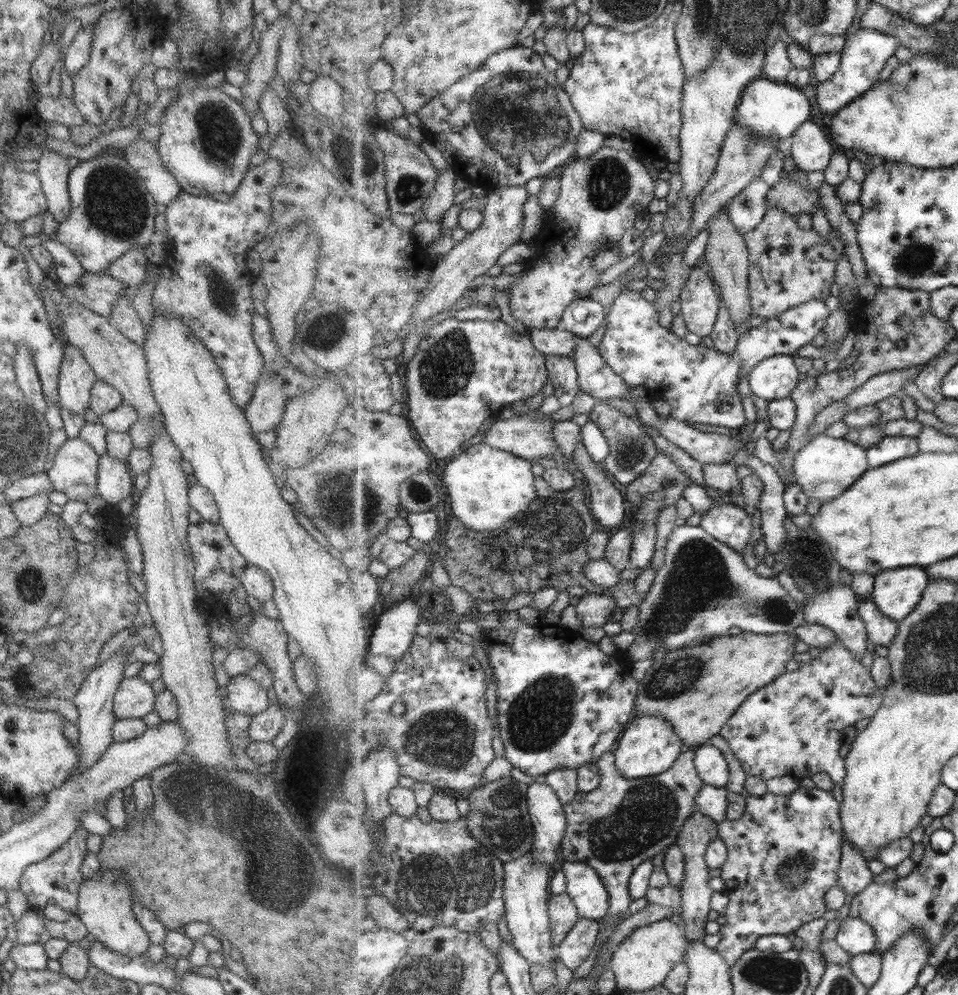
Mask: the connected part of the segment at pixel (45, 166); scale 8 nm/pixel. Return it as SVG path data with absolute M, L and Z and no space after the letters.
M43 149L37 164L35 174L39 177L41 190L46 198L46 210L55 221L61 223L71 211L67 190L67 174L70 170L67 159L57 152Z

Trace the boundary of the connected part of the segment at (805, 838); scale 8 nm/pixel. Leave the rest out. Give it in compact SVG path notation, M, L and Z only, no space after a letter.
M799 787L790 795L768 792L763 797L749 795L746 800L747 810L743 817L720 822L718 830L728 846L729 858L721 868L720 878L725 884L723 892L730 901L726 910L728 919L719 930L722 939L717 950L731 968L745 952L755 949L762 937L795 933L800 926L825 916L825 896L839 883L844 845L841 803L833 798L831 791Z

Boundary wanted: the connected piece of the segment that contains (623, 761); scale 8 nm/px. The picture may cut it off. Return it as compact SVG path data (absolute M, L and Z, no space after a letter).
M639 716L635 718L622 736L616 755L616 766L625 778L657 776L672 769L687 749L677 730L661 716Z

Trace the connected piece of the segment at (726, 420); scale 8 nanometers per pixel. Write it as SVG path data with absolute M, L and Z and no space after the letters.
M641 291L621 292L613 302L608 312L606 332L598 346L605 362L623 377L629 386L644 386L647 390L660 391L667 403L671 406L670 416L679 422L687 424L709 424L709 426L721 426L725 428L739 428L747 422L745 408L743 408L743 396L739 394L739 374L753 371L759 362L769 357L780 354L795 355L799 348L805 344L811 344L813 338L819 332L825 330L827 321L831 316L824 300L813 300L801 304L779 314L778 317L766 320L763 326L753 325L746 334L738 338L735 350L731 354L718 352L714 347L707 348L702 344L689 344L684 337L673 334L671 329L663 328L659 324L659 311L655 302L648 302L641 296Z

